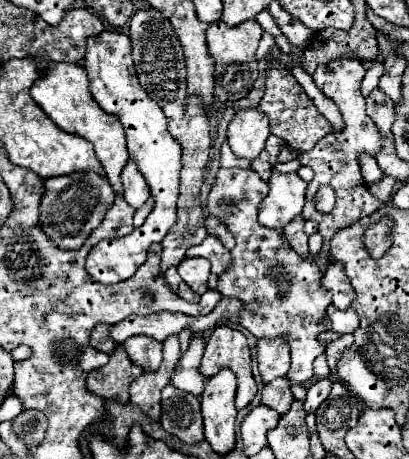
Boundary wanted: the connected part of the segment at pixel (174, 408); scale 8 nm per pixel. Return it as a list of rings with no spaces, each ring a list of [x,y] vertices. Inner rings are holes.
[[[174,385],[162,391],[162,427],[184,443],[200,443],[204,439],[200,401]]]

